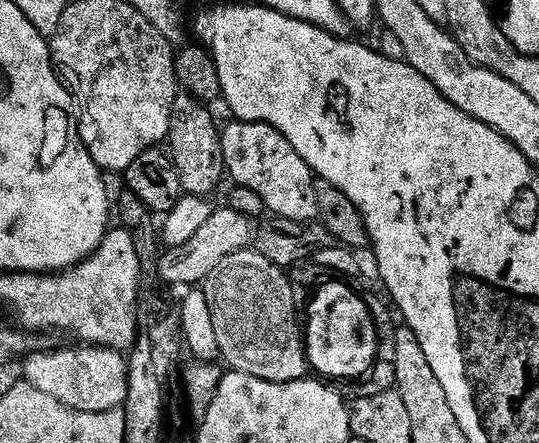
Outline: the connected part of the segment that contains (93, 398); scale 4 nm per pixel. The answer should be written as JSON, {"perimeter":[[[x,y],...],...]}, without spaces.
{"perimeter":[[[104,346],[78,347],[80,350],[54,350],[48,348],[38,354],[22,359],[22,381],[33,388],[41,388],[45,396],[53,396],[70,410],[104,414],[122,407],[129,388],[127,358],[120,351],[106,350]]]}

